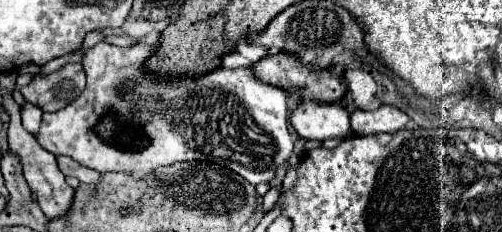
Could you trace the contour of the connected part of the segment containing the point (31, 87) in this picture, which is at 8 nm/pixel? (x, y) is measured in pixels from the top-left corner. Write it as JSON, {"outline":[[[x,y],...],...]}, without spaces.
{"outline":[[[65,64],[53,74],[37,74],[19,92],[25,100],[39,106],[43,112],[55,112],[75,100],[85,88],[85,72],[81,64]]]}

